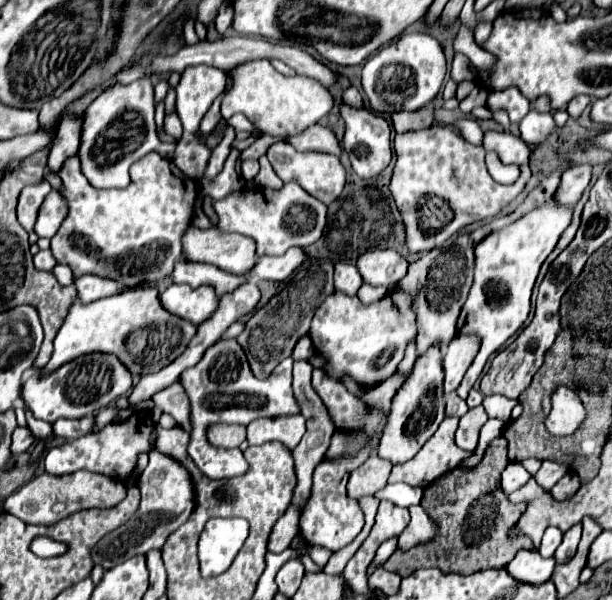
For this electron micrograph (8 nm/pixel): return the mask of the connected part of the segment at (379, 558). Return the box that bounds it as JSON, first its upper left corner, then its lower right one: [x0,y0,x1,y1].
[368,537,398,575]

